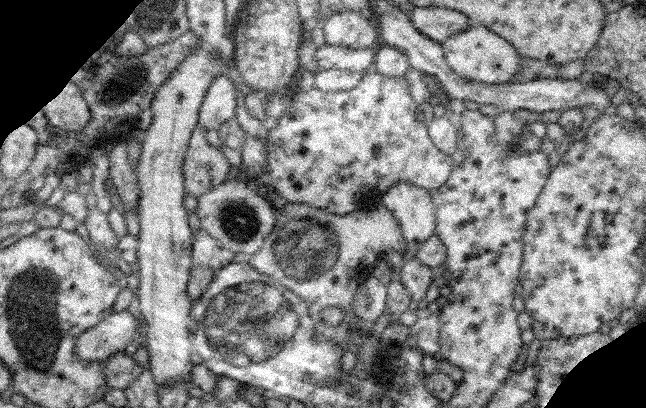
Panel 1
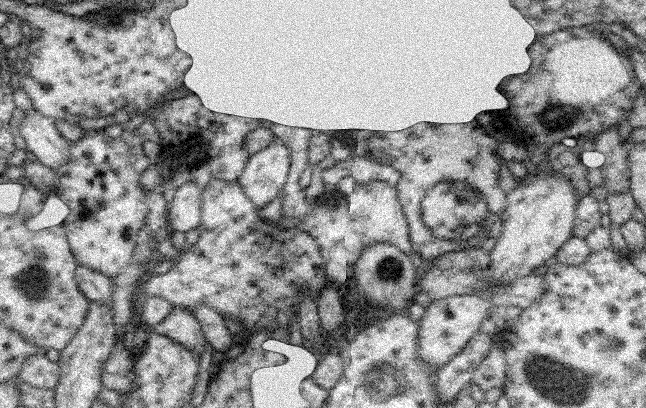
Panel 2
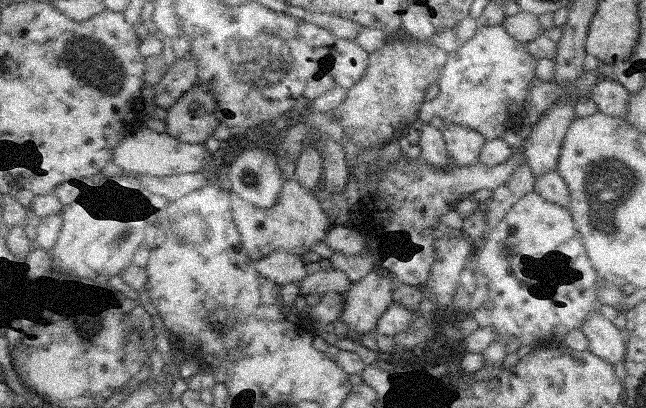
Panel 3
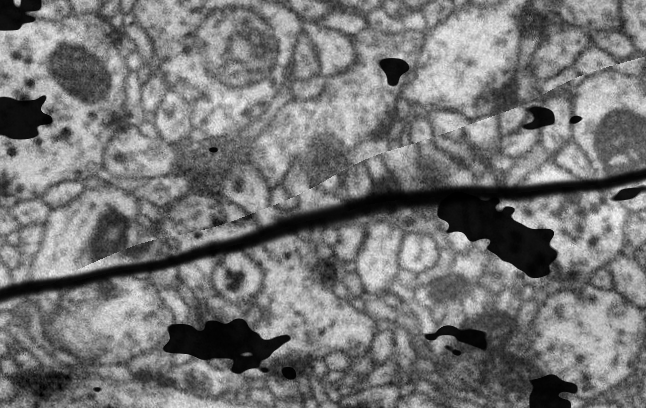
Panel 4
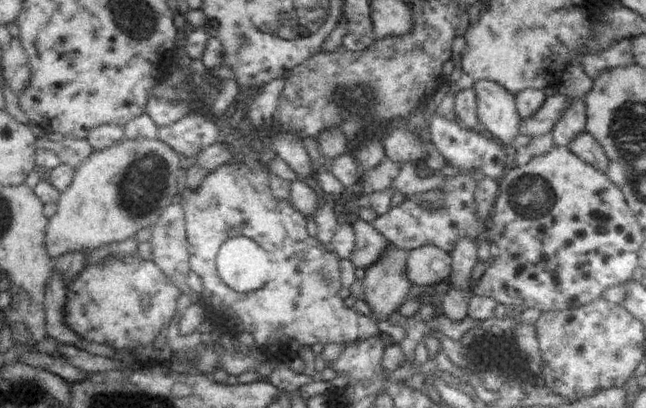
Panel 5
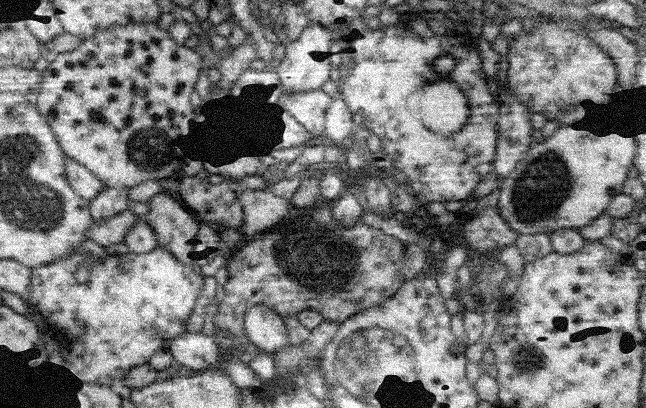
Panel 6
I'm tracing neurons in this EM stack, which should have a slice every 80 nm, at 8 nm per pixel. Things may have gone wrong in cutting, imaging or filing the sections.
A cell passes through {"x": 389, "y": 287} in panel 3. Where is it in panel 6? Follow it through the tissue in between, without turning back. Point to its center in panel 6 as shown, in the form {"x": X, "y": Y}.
{"x": 305, "y": 65}

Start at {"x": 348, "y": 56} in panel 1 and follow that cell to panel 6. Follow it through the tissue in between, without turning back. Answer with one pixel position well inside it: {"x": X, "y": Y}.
{"x": 174, "y": 227}

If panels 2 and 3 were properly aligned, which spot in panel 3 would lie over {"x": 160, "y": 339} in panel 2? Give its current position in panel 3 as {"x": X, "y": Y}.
{"x": 480, "y": 125}

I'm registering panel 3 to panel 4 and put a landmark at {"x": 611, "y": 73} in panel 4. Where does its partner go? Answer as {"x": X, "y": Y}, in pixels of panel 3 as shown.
{"x": 603, "y": 116}

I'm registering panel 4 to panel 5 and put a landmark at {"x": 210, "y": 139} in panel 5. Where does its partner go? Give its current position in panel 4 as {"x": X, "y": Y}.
{"x": 173, "y": 197}

